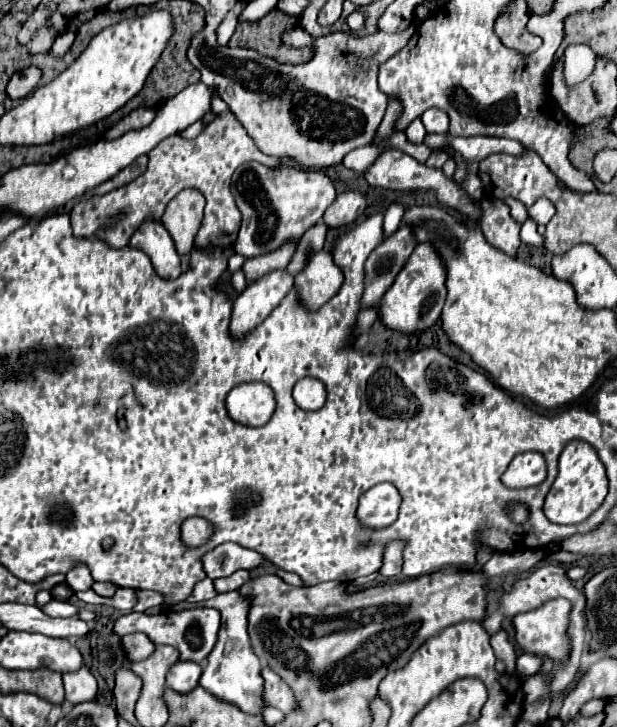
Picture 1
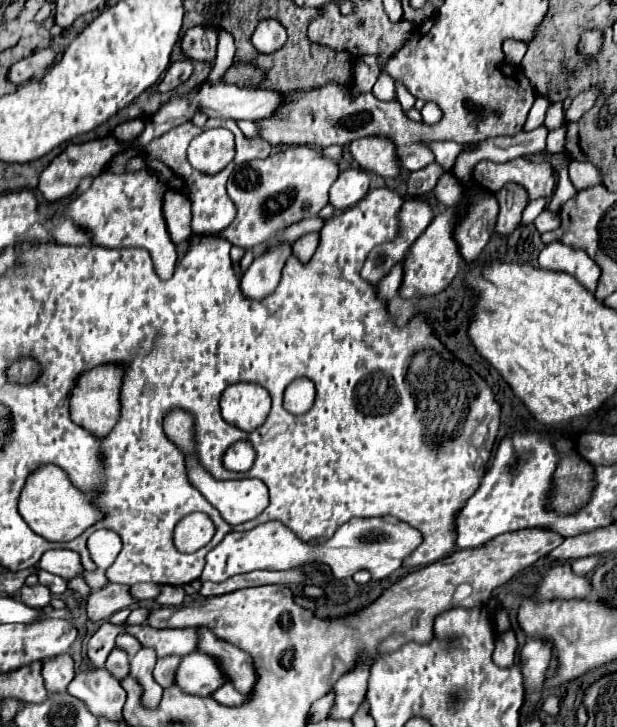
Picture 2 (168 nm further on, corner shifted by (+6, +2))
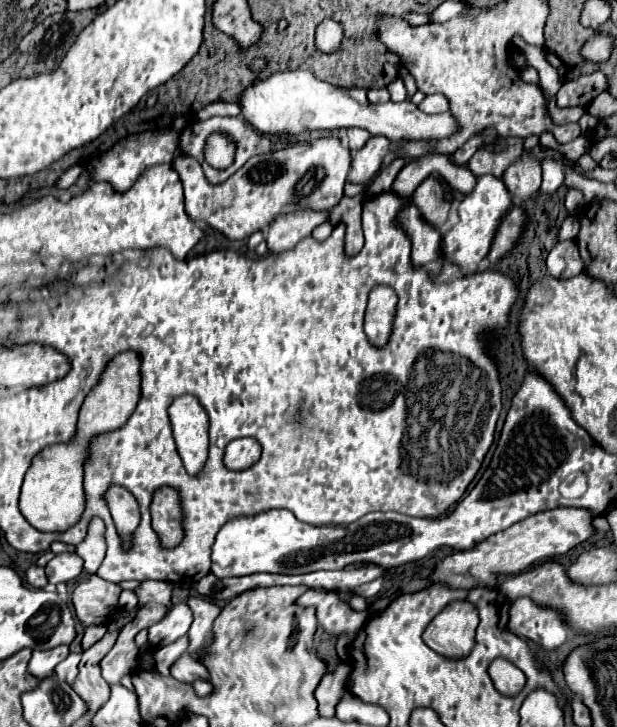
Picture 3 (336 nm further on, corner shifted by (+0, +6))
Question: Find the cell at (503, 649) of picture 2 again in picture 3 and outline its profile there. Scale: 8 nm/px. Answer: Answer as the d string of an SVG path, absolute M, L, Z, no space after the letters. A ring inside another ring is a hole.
M498 657L490 663L488 675L490 675L496 691L500 691L502 695L508 695L508 697L518 695L522 691L524 683L526 683L524 673L518 667L514 667L510 661L502 659L502 657Z

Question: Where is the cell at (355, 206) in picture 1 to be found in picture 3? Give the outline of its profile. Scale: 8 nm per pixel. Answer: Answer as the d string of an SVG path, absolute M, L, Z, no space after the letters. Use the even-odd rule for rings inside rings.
M372 135L366 141L366 145L354 153L348 181L352 181L352 183L370 183L374 173L380 169L380 163L388 153L390 143L392 141L384 135Z

